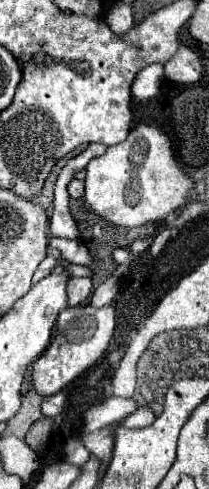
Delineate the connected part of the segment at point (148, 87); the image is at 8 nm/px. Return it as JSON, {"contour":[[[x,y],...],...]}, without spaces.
{"contour":[[[150,64],[148,68],[140,70],[132,82],[132,98],[136,102],[148,102],[156,96],[160,96],[164,72],[162,64]]]}

